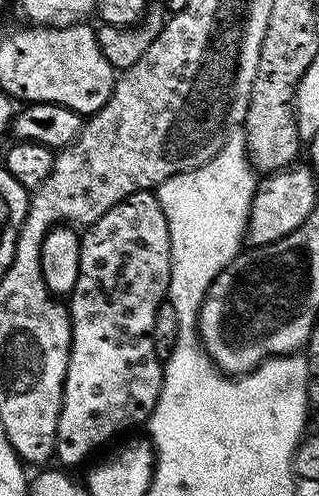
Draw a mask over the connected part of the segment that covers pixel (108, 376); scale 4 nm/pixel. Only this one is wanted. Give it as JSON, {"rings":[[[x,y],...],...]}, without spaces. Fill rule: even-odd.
{"rings":[[[140,190],[131,196],[127,196],[122,202],[112,206],[102,218],[97,219],[86,230],[89,231],[80,235],[79,276],[77,277],[73,293],[67,302],[69,322],[73,326],[73,346],[69,349],[69,359],[67,360],[67,372],[65,373],[65,383],[63,384],[63,400],[61,401],[61,411],[59,412],[59,428],[57,429],[57,449],[55,451],[56,461],[61,461],[62,463],[58,463],[65,468],[83,465],[100,446],[107,445],[112,438],[119,437],[124,430],[129,430],[132,426],[139,425],[140,422],[141,425],[148,423],[151,412],[159,400],[161,376],[163,373],[162,359],[158,358],[153,350],[152,329],[155,328],[155,312],[161,306],[161,303],[166,301],[169,292],[169,273],[173,263],[169,225],[163,216],[163,210],[153,190]]]}

